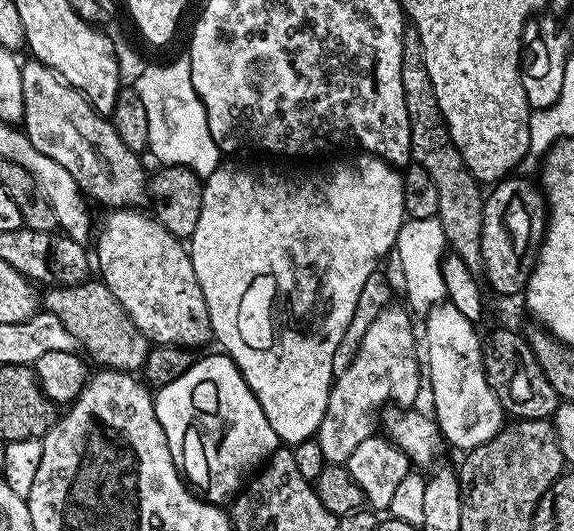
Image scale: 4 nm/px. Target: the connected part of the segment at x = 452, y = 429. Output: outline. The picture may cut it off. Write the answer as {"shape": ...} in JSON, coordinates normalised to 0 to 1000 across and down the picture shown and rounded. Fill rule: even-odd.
{"shape":[[[774,565],[740,591],[744,614],[733,635],[744,640],[740,702],[751,708],[751,755],[758,761],[754,785],[763,795],[770,829],[798,849],[815,849],[852,834],[880,798],[880,780],[866,744],[852,729],[841,689],[841,642],[829,606],[810,601],[789,571]]]}

